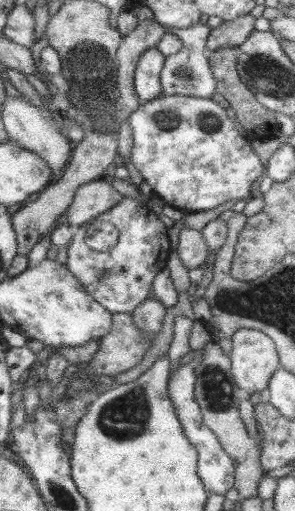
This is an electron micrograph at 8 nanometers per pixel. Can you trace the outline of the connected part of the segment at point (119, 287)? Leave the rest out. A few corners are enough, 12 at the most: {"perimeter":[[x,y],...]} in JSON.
{"perimeter":[[129,196],[96,219],[119,230],[106,252],[78,226],[66,266],[112,314],[151,297],[168,230]]}

